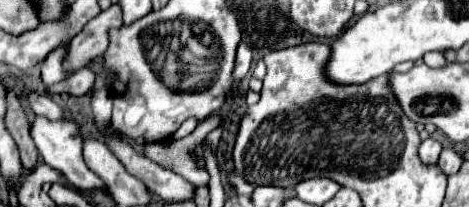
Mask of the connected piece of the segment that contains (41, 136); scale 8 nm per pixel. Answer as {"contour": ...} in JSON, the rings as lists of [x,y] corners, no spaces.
{"contour":[[[35,117],[35,121],[29,127],[29,133],[31,133],[31,139],[35,141],[43,161],[47,165],[59,169],[69,183],[73,183],[77,187],[85,187],[85,189],[91,189],[95,185],[103,187],[103,181],[85,165],[85,161],[81,157],[81,139],[83,139],[83,135],[81,135],[79,127],[73,121],[69,121],[69,119],[49,121],[47,117]]]}

